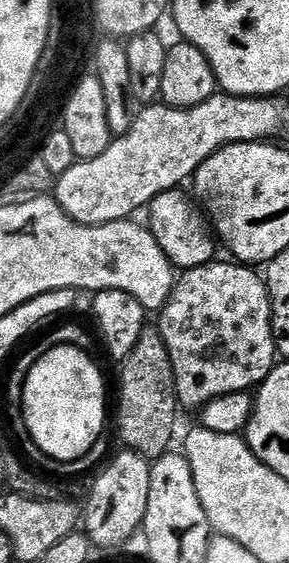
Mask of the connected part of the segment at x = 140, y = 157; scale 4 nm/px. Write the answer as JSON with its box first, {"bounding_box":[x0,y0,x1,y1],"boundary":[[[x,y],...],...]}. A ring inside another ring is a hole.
{"bounding_box":[55,94,267,224],"boundary":[[[218,94],[207,98],[194,108],[170,108],[164,102],[154,102],[142,107],[133,117],[133,125],[126,133],[118,135],[99,154],[99,158],[90,160],[78,160],[61,176],[56,177],[57,192],[55,199],[61,205],[62,210],[69,217],[80,224],[106,224],[116,220],[130,219],[134,214],[150,205],[155,197],[165,191],[180,189],[185,180],[188,181],[196,172],[200,164],[211,154],[215,154],[221,148],[229,144],[248,144],[261,142],[266,139],[262,132],[255,132],[255,124],[261,126],[261,114],[267,112],[265,98],[246,98],[244,96],[231,96]]]}

